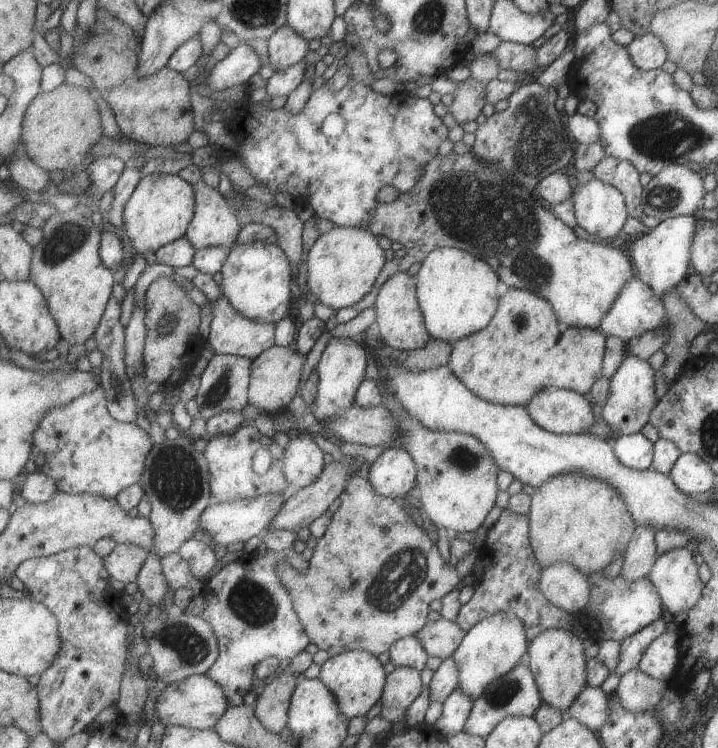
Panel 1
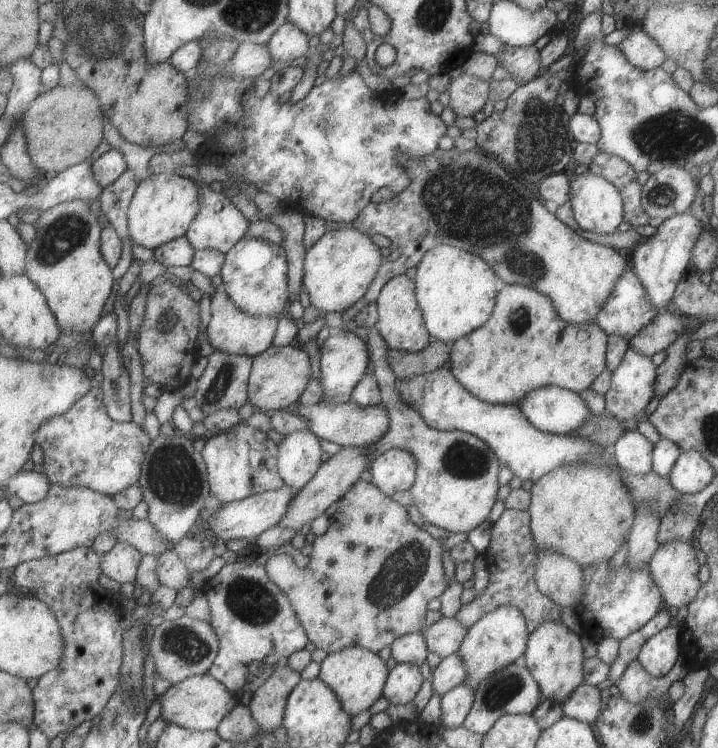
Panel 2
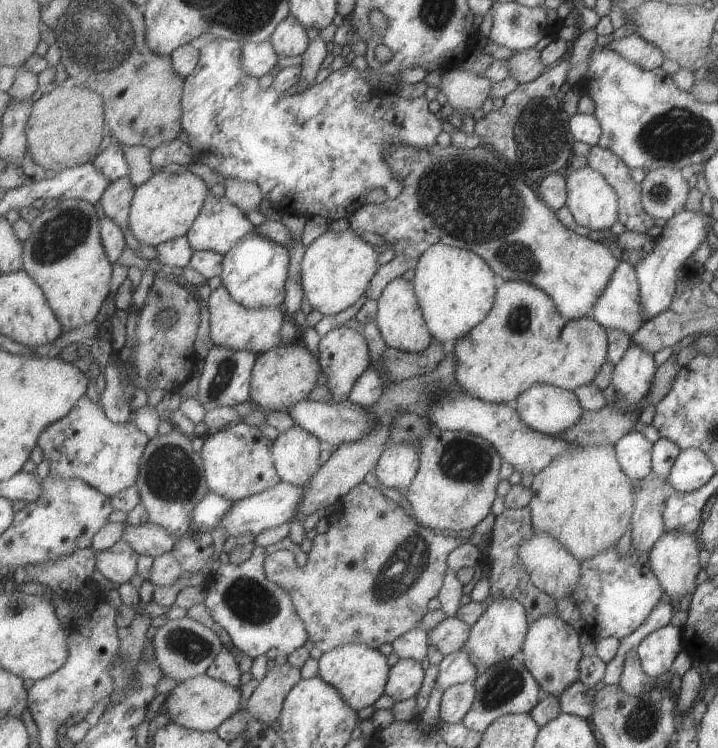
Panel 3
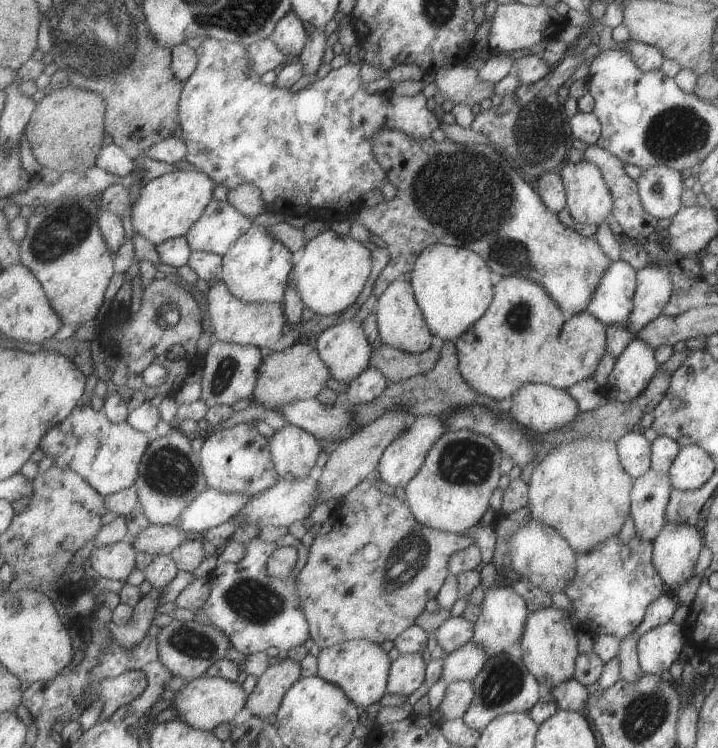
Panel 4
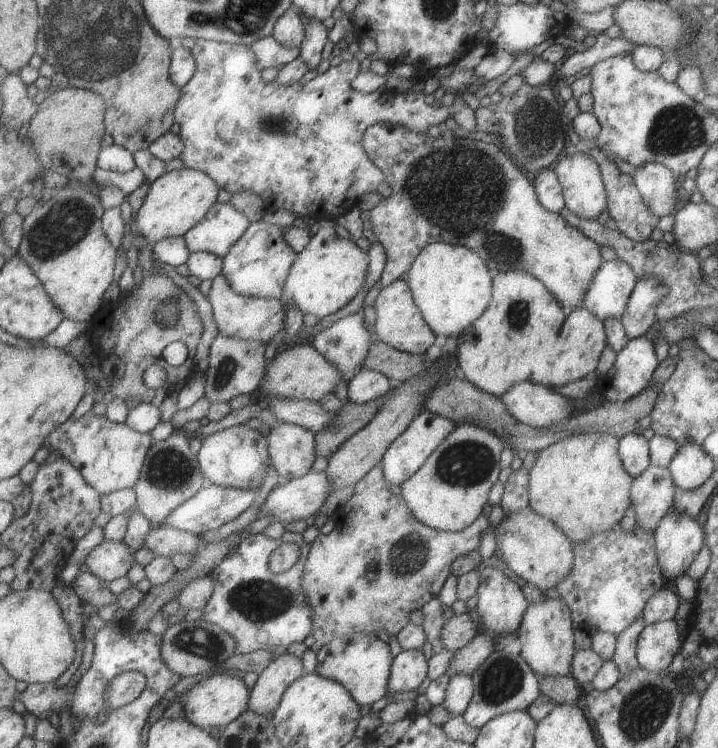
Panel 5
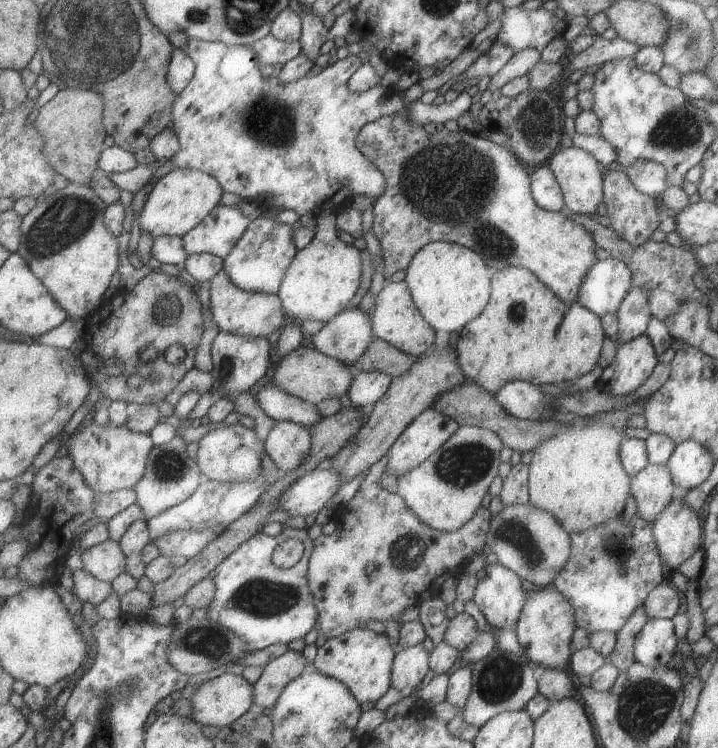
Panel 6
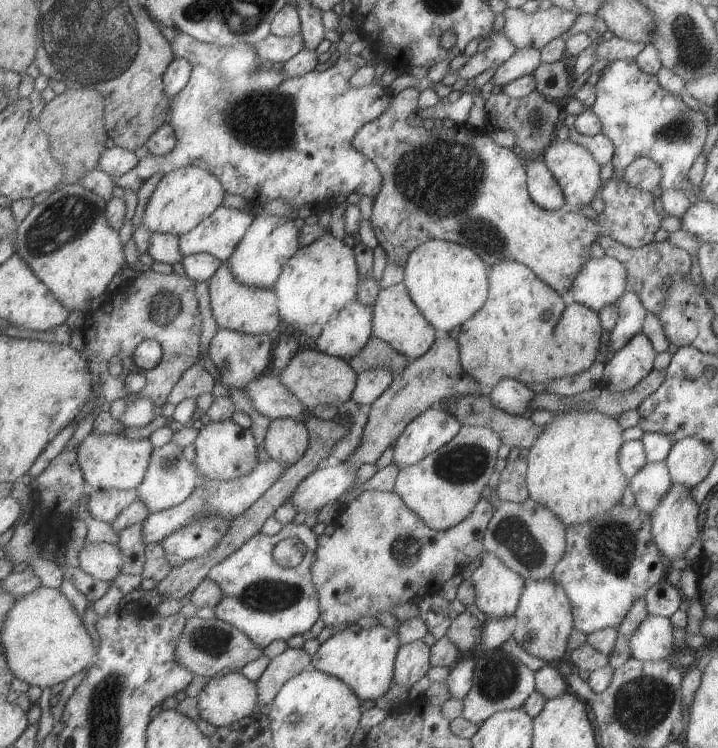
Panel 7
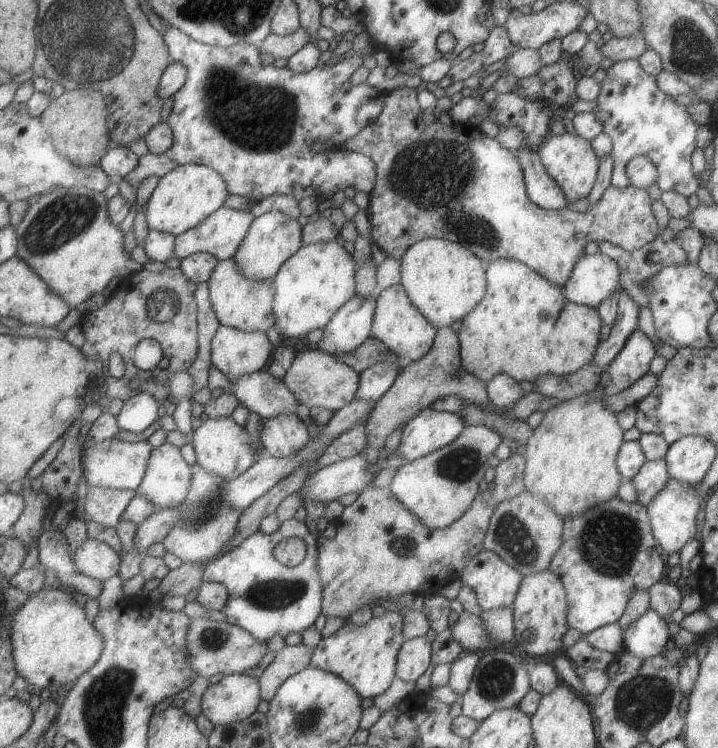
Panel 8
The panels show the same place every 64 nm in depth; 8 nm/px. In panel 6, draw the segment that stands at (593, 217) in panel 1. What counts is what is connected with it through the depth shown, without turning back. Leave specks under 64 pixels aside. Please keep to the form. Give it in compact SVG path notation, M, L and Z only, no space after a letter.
M559 147L545 164L555 176L564 200L564 208L570 212L579 214L596 214L597 206L603 202L602 196L602 170L605 168L601 163L584 149L579 147Z

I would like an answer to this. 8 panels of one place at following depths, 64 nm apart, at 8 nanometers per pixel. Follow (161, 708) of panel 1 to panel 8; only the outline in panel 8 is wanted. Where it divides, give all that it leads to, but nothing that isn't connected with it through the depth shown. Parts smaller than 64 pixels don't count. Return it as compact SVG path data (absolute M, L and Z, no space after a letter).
M242 673L225 675L203 693L202 714L214 726L231 725L255 714L261 700L259 678Z

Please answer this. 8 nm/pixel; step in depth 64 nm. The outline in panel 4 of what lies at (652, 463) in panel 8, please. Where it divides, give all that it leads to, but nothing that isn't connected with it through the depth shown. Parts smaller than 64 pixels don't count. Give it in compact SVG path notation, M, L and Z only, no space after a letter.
M651 469L632 481L630 514L634 522L635 538L653 542L661 532L672 489L668 474Z

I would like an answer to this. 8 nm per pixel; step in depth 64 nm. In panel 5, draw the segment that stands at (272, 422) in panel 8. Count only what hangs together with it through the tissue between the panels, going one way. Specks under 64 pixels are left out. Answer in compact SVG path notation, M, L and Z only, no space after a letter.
M281 423L268 434L273 467L281 480L293 480L309 474L317 457L316 434L293 423Z

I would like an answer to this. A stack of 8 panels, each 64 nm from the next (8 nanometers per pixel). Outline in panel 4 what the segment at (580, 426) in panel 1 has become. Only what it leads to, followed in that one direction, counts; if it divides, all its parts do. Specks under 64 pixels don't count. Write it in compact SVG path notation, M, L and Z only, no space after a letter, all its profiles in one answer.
M543 383L523 384L509 400L509 414L525 429L536 433L563 428L579 412L575 400L565 389Z

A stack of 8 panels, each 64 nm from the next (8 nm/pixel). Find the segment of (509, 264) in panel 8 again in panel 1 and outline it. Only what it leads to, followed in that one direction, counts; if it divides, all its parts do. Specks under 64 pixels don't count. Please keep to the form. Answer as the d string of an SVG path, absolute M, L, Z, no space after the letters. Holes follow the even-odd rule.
M514 288L505 290L505 294L499 296L497 308L489 324L470 334L460 338L450 345L450 357L447 362L449 370L470 390L475 396L482 398L494 405L519 405L524 407L531 396L545 387L570 390L582 395L587 395L591 385L601 377L601 364L605 350L605 336L599 329L581 327L562 327L555 318L551 305L533 293ZM537 358L544 360L545 372L535 372L533 364L537 364Z

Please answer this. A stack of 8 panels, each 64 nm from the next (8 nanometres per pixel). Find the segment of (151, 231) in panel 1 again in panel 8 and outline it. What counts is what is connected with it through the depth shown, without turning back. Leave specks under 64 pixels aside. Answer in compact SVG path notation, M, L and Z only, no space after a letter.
M207 165L178 166L165 177L160 178L146 205L148 225L179 236L199 226L214 212L226 204L230 196L225 178Z

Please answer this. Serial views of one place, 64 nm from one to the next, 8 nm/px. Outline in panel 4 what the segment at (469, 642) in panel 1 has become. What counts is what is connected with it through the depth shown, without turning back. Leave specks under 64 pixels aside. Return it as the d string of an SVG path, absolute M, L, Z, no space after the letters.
M485 563L480 572L481 586L485 586L483 590L483 600L479 604L479 616L473 623L473 632L471 642L473 646L477 644L481 648L481 652L487 654L487 658L497 656L497 654L505 654L507 649L514 643L520 643L523 636L523 624L527 618L528 612L523 602L523 598L513 592L511 586L501 586L497 584L499 576L497 570L491 563Z

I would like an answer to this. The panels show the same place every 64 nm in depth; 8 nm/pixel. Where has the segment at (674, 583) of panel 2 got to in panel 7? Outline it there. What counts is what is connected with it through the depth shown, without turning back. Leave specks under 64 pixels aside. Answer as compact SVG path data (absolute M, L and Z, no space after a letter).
M672 484L667 494L659 498L659 504L651 512L651 534L653 535L655 546L661 556L666 556L670 561L681 558L688 550L689 546L699 539L699 528L697 528L697 504L689 496L689 489L680 484Z

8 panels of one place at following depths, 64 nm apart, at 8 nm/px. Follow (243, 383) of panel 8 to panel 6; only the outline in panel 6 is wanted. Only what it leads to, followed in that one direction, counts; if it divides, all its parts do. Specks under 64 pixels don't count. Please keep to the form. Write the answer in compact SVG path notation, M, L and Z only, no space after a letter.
M271 381L261 386L261 390L257 392L256 397L260 408L275 423L278 421L291 421L313 428L315 424L319 424L325 418L319 412L317 404L287 394L285 390L281 390L279 386L275 386Z

